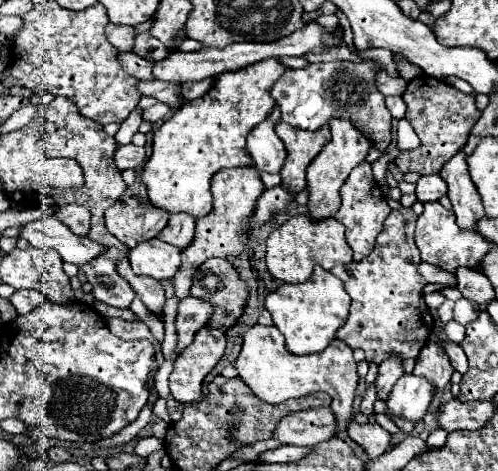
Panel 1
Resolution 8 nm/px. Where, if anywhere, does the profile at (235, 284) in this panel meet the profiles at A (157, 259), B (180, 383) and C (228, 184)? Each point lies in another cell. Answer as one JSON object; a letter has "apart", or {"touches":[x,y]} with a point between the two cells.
{"A":"apart","B":{"touches":[215,327]},"C":{"touches":[201,264]}}

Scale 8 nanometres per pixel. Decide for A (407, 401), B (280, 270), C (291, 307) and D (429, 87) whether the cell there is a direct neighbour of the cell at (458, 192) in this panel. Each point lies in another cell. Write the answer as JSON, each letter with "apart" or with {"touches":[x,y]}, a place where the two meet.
{"A":"apart","B":"apart","C":"apart","D":{"touches":[448,159]}}

